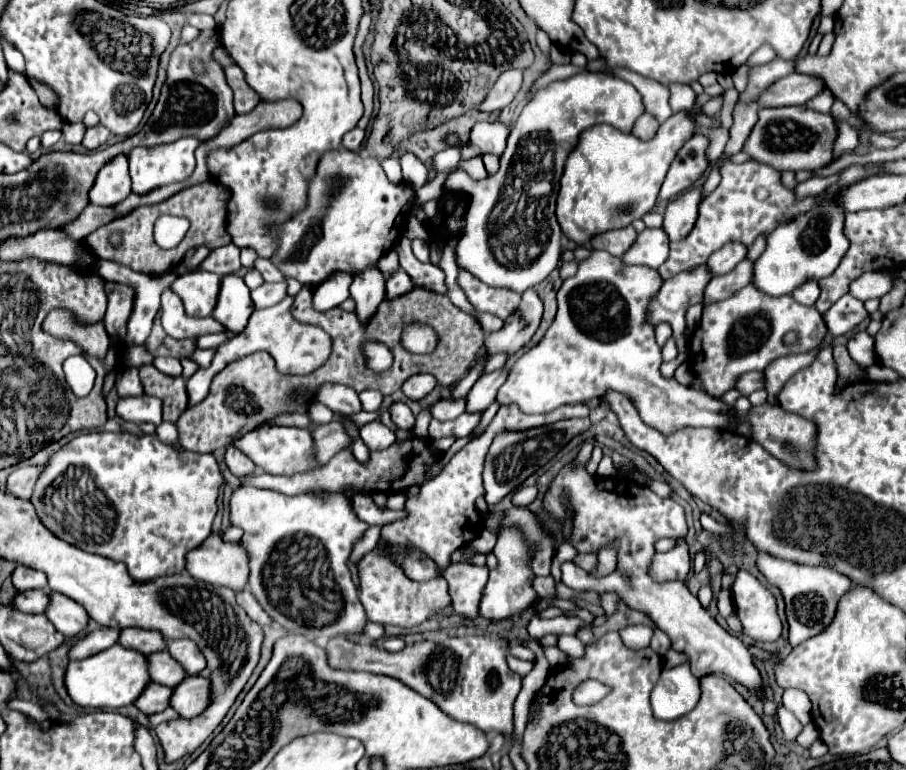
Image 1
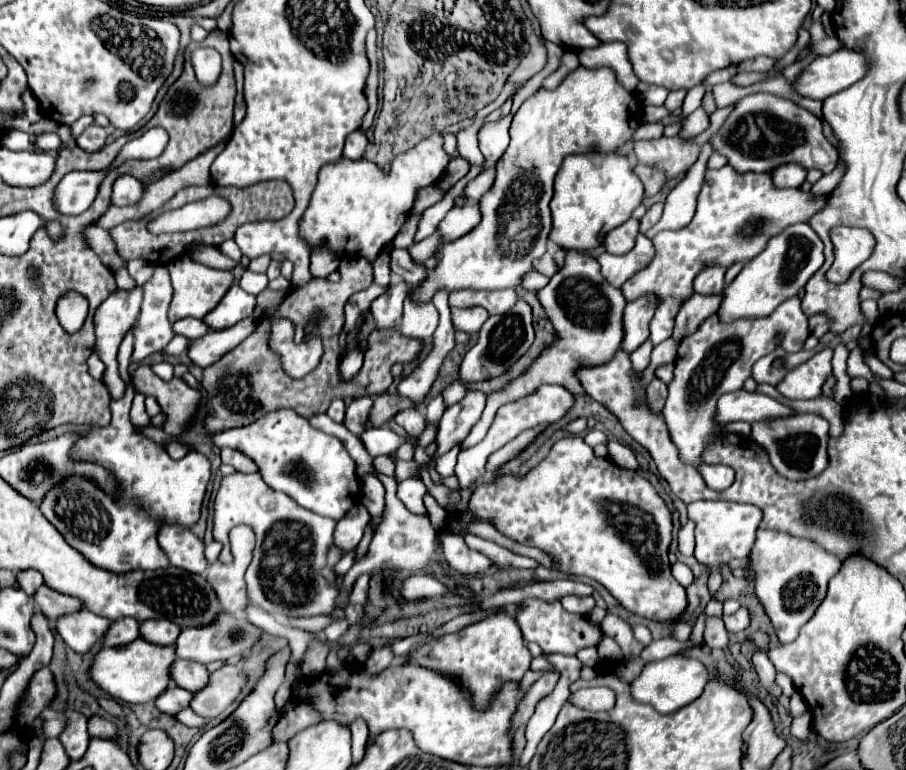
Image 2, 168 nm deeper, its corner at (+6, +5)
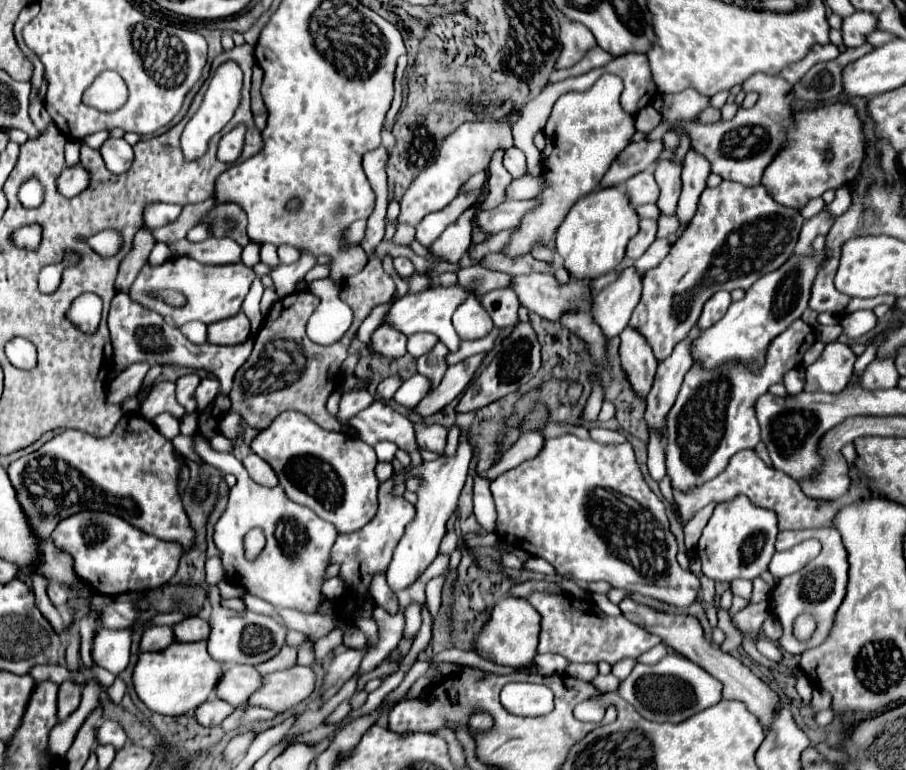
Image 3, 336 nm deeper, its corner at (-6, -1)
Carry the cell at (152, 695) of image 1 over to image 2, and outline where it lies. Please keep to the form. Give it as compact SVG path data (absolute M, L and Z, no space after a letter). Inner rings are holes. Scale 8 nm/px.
M173 684L173 686L167 688L167 692L159 694L153 704L155 704L157 708L161 708L161 712L175 714L175 712L179 712L179 710L183 710L183 708L189 706L191 696L193 696L193 694L189 694L187 690L183 690L183 688L179 688L179 686Z

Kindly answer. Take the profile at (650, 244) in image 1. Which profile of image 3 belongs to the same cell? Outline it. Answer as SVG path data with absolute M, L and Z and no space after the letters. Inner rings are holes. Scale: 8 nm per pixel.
M631 266L621 272L617 282L613 282L595 296L591 316L601 326L607 338L613 338L623 332L623 328L631 318L633 308L639 302L639 294L641 294L641 276Z

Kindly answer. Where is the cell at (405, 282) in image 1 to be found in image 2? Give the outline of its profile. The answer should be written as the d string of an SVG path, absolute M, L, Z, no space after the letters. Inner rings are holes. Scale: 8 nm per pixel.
M395 282L387 288L385 294L375 298L371 302L371 316L377 322L377 328L391 328L401 320L403 316L403 300L409 292L409 286L405 282Z

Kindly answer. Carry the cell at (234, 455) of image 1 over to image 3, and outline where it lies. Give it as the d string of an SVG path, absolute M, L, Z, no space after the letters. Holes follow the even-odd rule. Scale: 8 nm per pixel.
M249 454L249 456L243 460L243 466L247 468L249 476L251 476L257 484L267 486L267 488L277 486L277 474L275 474L273 468L271 468L263 458L259 458L257 454Z

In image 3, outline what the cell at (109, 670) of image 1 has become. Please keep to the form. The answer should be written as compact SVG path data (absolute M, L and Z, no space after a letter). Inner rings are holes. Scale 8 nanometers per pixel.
M173 642L161 652L141 652L133 672L133 684L137 696L147 704L149 710L169 716L189 714L197 710L205 700L213 696L223 676L223 664L213 660L203 642Z

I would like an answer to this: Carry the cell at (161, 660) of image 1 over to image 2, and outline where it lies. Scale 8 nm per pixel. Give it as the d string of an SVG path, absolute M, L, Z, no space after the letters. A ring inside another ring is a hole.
M175 660L171 666L169 666L169 676L171 680L189 690L189 692L197 692L197 688L203 688L205 686L205 680L207 680L207 670L203 664L199 662L191 662L191 660Z

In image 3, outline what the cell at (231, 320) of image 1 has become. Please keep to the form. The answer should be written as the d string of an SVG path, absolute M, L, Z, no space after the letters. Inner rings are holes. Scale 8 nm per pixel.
M239 312L229 320L215 322L207 328L207 342L217 344L217 346L235 346L243 344L251 334L251 322L249 318Z

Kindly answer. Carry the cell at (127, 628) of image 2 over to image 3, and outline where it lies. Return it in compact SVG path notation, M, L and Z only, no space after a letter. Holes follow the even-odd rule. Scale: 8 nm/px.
M151 626L145 630L141 640L141 650L163 650L175 640L173 626Z

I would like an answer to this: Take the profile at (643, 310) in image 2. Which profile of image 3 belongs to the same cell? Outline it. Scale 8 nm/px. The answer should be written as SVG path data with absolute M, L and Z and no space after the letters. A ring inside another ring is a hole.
M627 326L621 332L619 354L621 354L621 366L627 374L627 380L635 396L645 400L645 396L651 390L653 376L657 372L657 358L653 350L649 350L649 344L645 342L645 338L641 338L641 334L637 334L637 330Z

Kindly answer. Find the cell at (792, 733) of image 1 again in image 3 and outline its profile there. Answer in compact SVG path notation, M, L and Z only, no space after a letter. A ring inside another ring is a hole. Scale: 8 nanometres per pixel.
M749 602L743 610L739 610L739 612L735 614L735 622L739 624L739 628L741 628L745 634L757 638L757 632L759 632L759 628L761 628L763 620L767 618L767 614L769 614L769 604L767 604L767 602L759 602L759 604Z

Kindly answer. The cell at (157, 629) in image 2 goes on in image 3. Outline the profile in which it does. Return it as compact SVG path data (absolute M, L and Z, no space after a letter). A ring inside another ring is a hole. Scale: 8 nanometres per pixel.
M193 616L193 618L187 618L181 624L173 626L173 630L175 630L177 642L197 642L197 640L207 640L211 626L207 620Z

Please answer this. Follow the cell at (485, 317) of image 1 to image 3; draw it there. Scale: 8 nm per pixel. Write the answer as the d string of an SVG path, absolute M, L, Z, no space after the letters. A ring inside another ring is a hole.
M477 296L465 298L453 314L453 326L461 340L477 340L491 332L493 320Z

